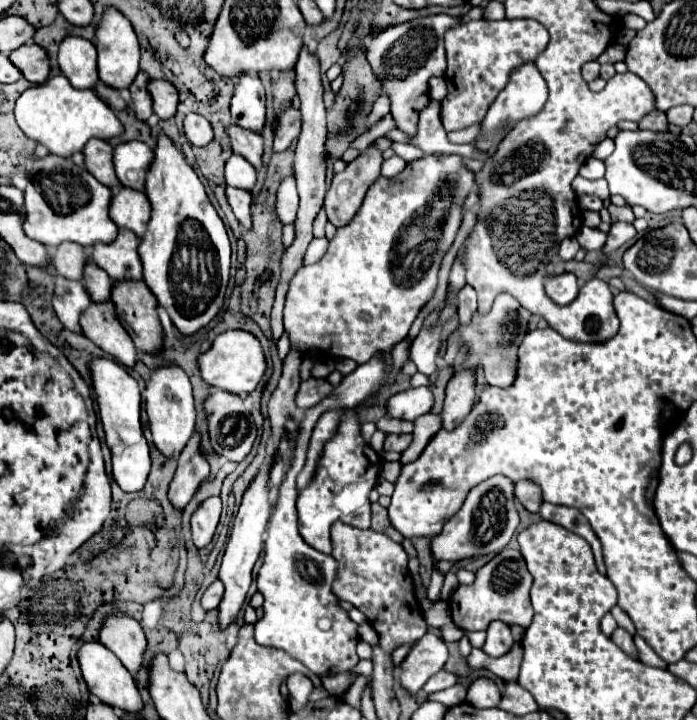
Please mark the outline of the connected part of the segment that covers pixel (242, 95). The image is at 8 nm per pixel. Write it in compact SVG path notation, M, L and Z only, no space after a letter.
M239 74L231 98L231 120L253 132L261 132L265 126L265 90L257 76Z

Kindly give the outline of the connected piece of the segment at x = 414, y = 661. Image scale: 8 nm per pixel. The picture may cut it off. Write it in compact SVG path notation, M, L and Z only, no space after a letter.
M427 632L425 638L413 644L413 650L401 664L401 684L409 692L419 692L423 682L427 682L433 674L437 674L447 662L447 646L445 642Z

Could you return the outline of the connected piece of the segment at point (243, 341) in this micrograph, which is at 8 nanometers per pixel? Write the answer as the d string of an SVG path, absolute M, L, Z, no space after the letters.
M229 330L229 332L219 334L213 340L211 348L199 356L197 364L199 364L201 378L209 386L221 388L221 390L237 394L237 396L253 392L265 374L265 356L263 356L261 344L253 334L243 332L243 330Z

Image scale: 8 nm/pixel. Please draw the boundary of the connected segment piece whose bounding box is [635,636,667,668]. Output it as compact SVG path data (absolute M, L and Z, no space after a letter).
M635 636L635 646L637 646L637 652L639 652L639 660L643 660L645 664L655 666L655 668L667 668L667 662L663 658L659 658L655 654L655 650L641 636Z

